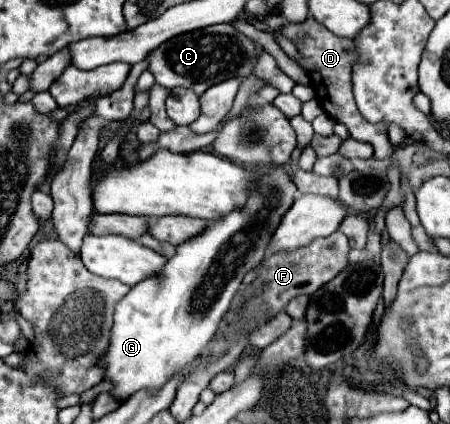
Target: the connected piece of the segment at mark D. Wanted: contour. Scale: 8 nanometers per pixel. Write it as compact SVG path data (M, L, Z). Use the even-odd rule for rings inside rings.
M309 17L307 21L299 23L299 25L285 25L283 29L277 31L277 35L283 35L287 39L291 39L297 45L297 51L301 51L301 59L299 65L307 71L309 75L309 85L315 91L315 101L323 107L323 111L343 123L349 129L349 135L357 141L367 141L375 147L375 157L377 159L385 159L393 153L393 145L387 137L387 127L381 123L369 123L363 117L359 117L359 109L355 105L353 99L353 91L351 91L351 65L357 59L357 51L353 47L353 43L347 43L345 37L337 37L335 33L331 33L325 25L317 23L313 17Z

